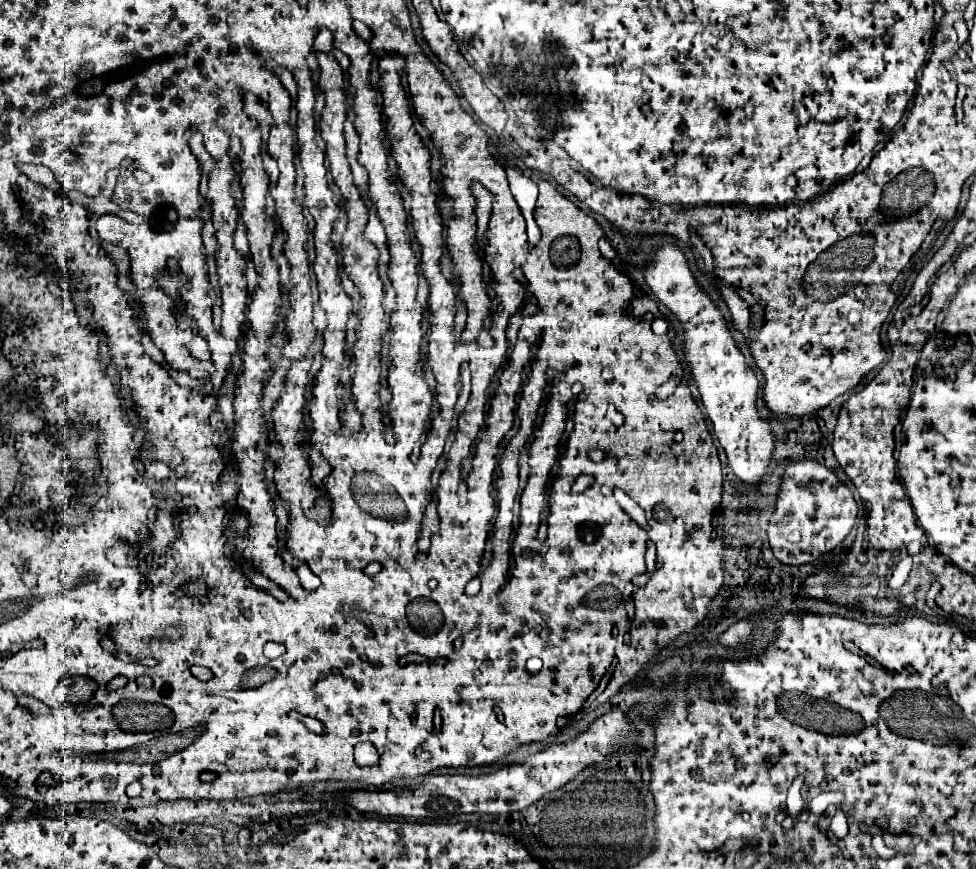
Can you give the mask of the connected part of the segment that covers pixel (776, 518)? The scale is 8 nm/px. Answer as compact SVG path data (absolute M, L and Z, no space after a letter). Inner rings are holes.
M801 460L789 464L781 476L768 539L777 540L777 560L789 566L815 562L837 548L851 532L857 518L857 502L851 490L821 462Z

